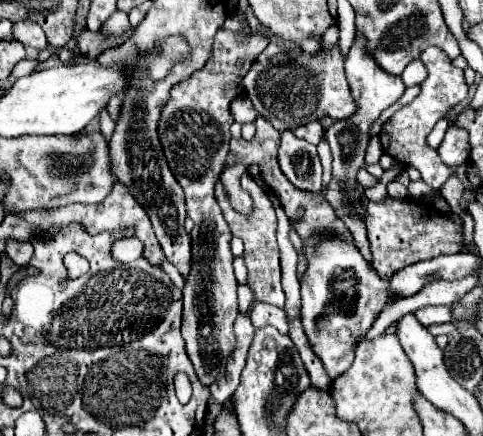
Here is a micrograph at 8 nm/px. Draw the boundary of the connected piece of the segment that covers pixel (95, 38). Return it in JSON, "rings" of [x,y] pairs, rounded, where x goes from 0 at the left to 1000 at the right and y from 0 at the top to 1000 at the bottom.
{"rings":[[[174,71],[174,76],[161,85],[161,122],[174,126],[174,131],[195,135],[195,131],[203,131],[215,112],[236,108],[236,103],[248,103],[265,80],[269,80],[269,71],[265,71],[253,89],[236,89],[236,85],[228,85],[228,89],[211,89],[207,76]]]}

